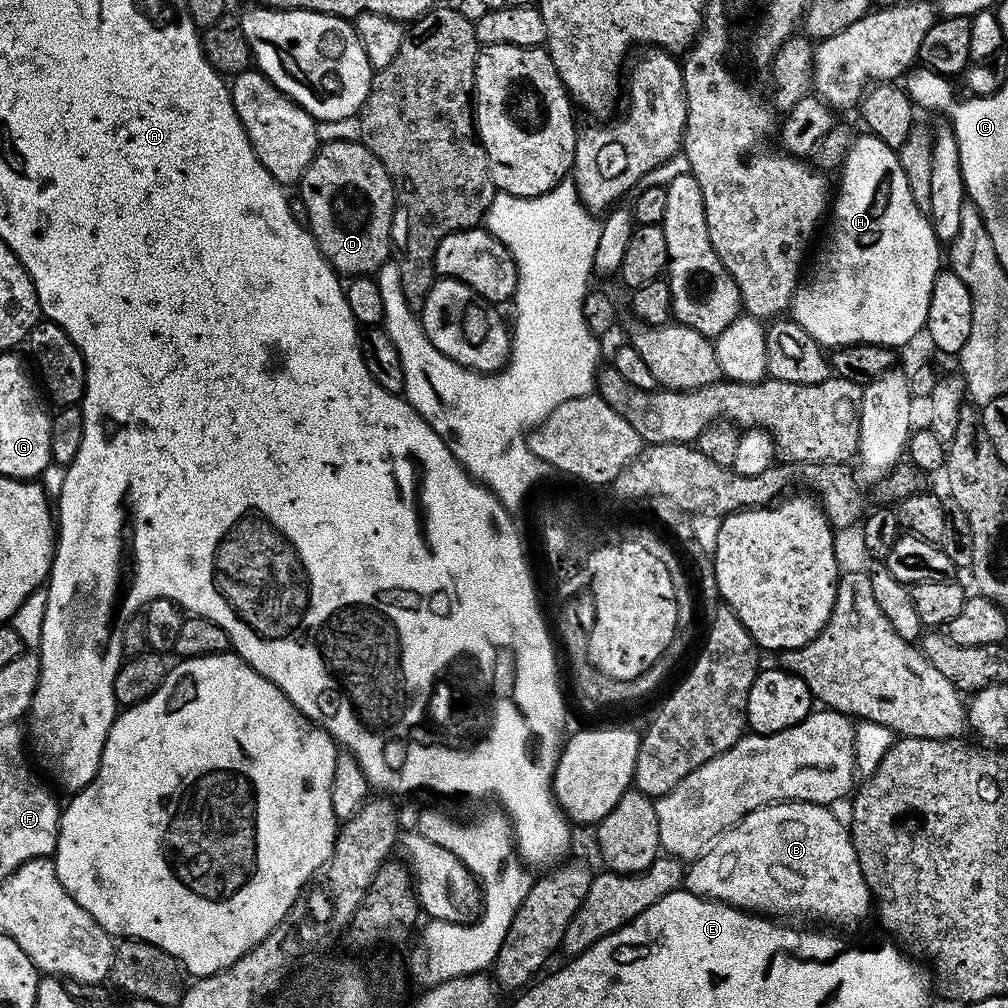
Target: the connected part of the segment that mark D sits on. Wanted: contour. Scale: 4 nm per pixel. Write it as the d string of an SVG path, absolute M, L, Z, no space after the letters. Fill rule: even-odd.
M359 139L321 143L306 174L298 181L298 195L306 202L308 231L316 239L320 253L341 277L376 274L384 264L389 263L391 256L388 255L394 252L394 221L398 216L396 188L390 174L386 174L386 166L382 166L382 162L374 158L371 150Z

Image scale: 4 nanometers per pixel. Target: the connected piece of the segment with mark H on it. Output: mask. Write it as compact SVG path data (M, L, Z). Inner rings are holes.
M871 134L857 135L852 145L848 147L848 153L844 156L844 162L839 169L840 189L835 189L834 199L830 204L831 215L836 215L832 220L832 229L828 232L828 249L816 260L812 268L812 277L801 283L792 295L792 307L790 309L791 319L796 321L810 338L814 338L825 349L844 348L848 344L881 344L893 350L900 350L903 344L908 344L916 335L925 331L928 322L928 311L930 310L930 290L934 286L934 278L942 268L942 244L937 240L932 222L925 213L914 206L914 198L910 194L910 186L906 182L906 174L902 174L902 166L897 149L886 146L882 138Z

